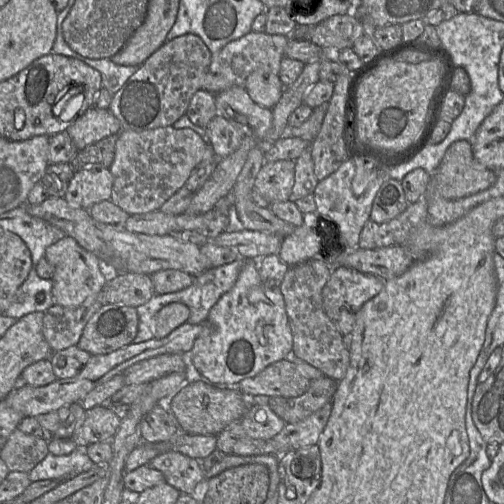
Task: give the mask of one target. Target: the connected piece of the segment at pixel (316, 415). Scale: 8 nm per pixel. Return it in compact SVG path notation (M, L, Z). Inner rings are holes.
M330 401L330 402L327 402L319 410L317 410L316 412L314 412L313 414L308 416L307 418L305 418L299 422L296 422L296 423L286 424L284 426L284 428L273 438L273 441L275 441L275 443L276 443L276 454L265 454L265 455L277 455L280 457L282 454L284 454L285 452L290 451L290 450L296 450L296 449L311 446L311 445L318 445L320 435L323 432L323 430L328 422L331 411L332 411L332 403Z

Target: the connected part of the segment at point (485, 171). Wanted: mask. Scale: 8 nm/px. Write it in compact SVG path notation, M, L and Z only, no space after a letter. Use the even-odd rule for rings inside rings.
M458 140L447 149L433 177L437 181L438 193L448 200L476 194L493 186L497 180L495 171L480 164L474 157L470 141Z

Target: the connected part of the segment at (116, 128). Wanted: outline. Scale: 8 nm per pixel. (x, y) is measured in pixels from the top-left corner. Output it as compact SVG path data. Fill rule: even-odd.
M90 107L66 131L79 151L109 135L119 134L122 129L109 108Z

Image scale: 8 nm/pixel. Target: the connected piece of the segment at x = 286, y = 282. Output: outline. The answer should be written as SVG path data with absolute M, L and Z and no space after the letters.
M323 257L312 258L291 266L279 286L283 295L292 338L290 358L301 359L319 369L323 375L340 381L346 374L350 362L350 351L344 346L342 334L335 322L323 309L322 291L328 281L331 267Z

